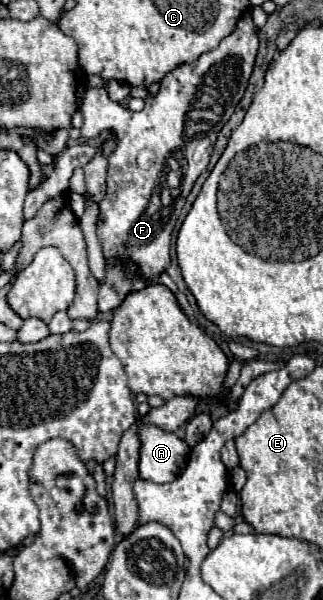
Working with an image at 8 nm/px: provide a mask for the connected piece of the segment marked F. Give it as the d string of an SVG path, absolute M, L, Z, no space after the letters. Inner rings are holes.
M246 16L216 50L168 72L160 82L160 92L148 96L140 112L132 112L110 100L106 88L86 90L80 106L84 116L82 136L96 138L102 130L118 136L118 146L108 156L108 190L100 202L96 230L104 258L136 264L136 274L144 282L158 280L170 266L174 224L196 178L208 168L218 132L244 96L256 52L258 34L252 18Z

